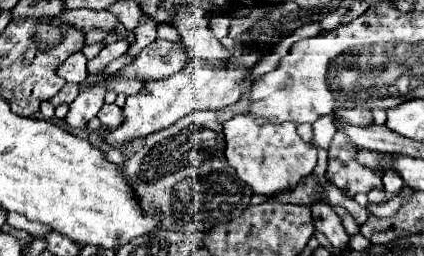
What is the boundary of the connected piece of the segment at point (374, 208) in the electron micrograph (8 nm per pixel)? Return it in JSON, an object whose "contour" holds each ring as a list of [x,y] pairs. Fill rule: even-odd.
{"contour":[[[399,191],[399,193],[395,193],[393,197],[389,197],[385,203],[369,203],[369,205],[367,205],[367,211],[369,211],[371,215],[375,215],[375,217],[393,217],[393,215],[403,207],[405,201],[407,201],[407,199],[405,199],[405,193]]]}

